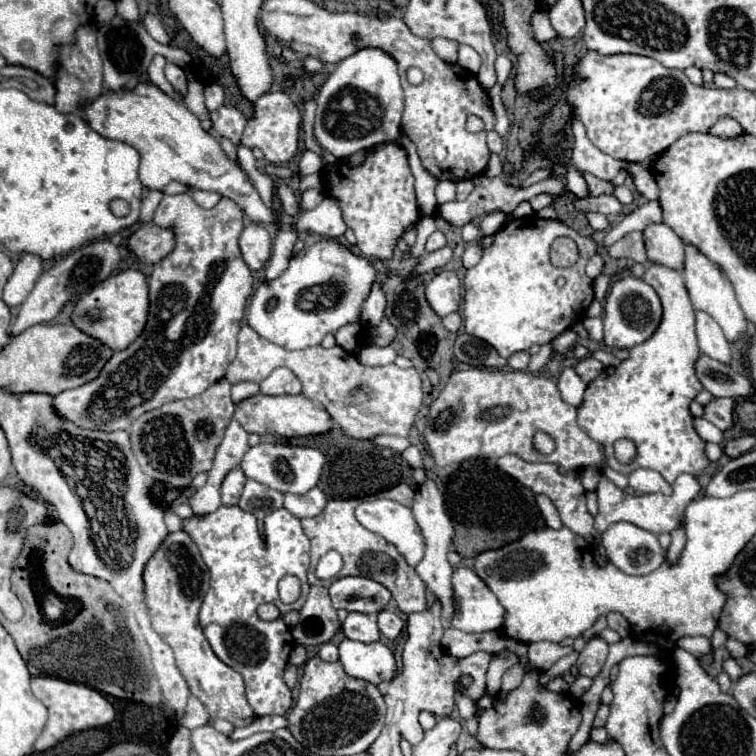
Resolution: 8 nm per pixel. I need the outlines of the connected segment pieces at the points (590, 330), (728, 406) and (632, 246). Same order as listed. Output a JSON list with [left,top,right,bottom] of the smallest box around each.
[[583,317,603,341],[705,399,735,431],[609,231,647,263]]

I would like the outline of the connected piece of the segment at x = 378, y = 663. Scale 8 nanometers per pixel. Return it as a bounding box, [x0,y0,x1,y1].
[339,639,395,685]

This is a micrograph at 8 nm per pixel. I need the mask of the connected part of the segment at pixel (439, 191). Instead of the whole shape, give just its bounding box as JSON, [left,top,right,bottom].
[435,181,455,205]

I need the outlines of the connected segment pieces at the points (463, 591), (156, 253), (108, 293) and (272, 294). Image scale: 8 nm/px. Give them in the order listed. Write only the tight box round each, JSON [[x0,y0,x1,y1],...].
[[451,569,503,633],[129,225,175,265],[73,269,149,351],[247,239,375,349]]

